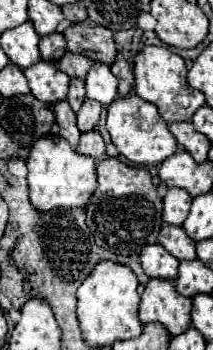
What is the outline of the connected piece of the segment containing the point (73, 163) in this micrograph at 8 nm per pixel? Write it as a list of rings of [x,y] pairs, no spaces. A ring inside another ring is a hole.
[[[42,137],[40,141],[36,141],[26,165],[28,165],[30,203],[40,213],[48,213],[52,209],[82,207],[96,191],[96,171],[94,171],[96,161],[92,157],[78,155],[62,137],[56,139]]]

